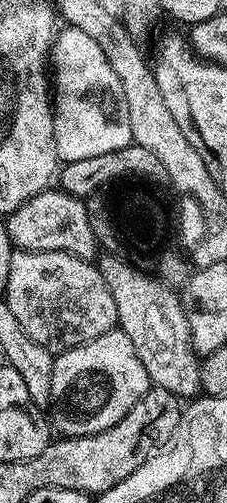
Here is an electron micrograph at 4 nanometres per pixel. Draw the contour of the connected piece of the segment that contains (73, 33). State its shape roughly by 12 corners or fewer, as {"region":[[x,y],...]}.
{"region":[[83,30],[51,53],[58,161],[133,143],[123,86]]}

